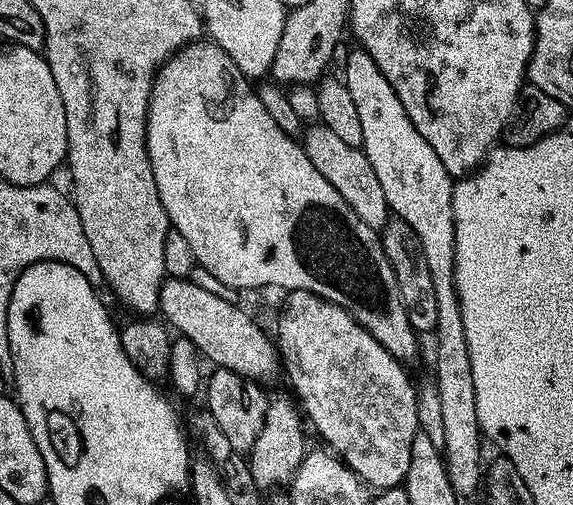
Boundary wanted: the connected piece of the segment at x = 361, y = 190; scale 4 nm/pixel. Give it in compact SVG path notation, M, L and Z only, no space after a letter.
M319 122L309 123L303 129L302 147L306 158L314 162L314 170L318 170L318 174L322 174L322 178L326 178L326 182L330 182L330 186L334 186L334 190L338 190L342 198L346 198L346 206L350 206L350 210L354 210L354 214L358 214L358 218L362 218L366 226L383 230L388 225L390 209L386 202L386 193L378 183L378 174L374 174L374 166L370 166L363 148L355 148L342 142L342 138L338 138Z

